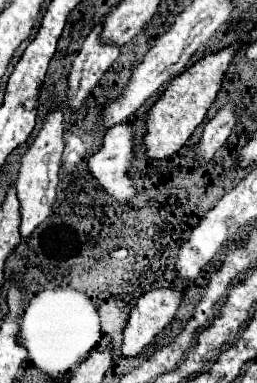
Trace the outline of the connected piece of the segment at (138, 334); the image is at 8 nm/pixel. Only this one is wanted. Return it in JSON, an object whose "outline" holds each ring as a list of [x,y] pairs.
{"outline":[[[174,289],[144,293],[130,311],[120,349],[122,357],[136,357],[168,323],[172,323],[182,299],[184,293]]]}

